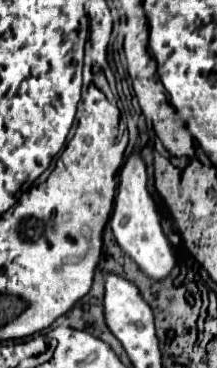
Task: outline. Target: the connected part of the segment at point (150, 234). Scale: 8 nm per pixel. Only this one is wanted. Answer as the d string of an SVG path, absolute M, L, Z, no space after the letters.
M131 155L125 161L125 165L121 167L115 205L117 205L117 209L113 207L113 215L111 215L109 225L113 229L113 235L119 243L119 247L123 249L123 253L129 255L139 265L139 269L143 273L147 273L147 277L151 277L155 281L165 279L175 267L175 257L173 257L169 241L161 229L155 203L147 191L145 163L139 155Z

